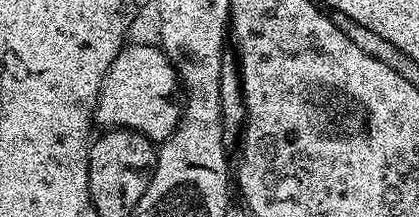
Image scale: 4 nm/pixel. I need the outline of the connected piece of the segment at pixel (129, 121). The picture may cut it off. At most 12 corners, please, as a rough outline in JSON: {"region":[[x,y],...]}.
{"region":[[156,44],[122,45],[97,96],[102,130],[166,141],[177,73]]}

